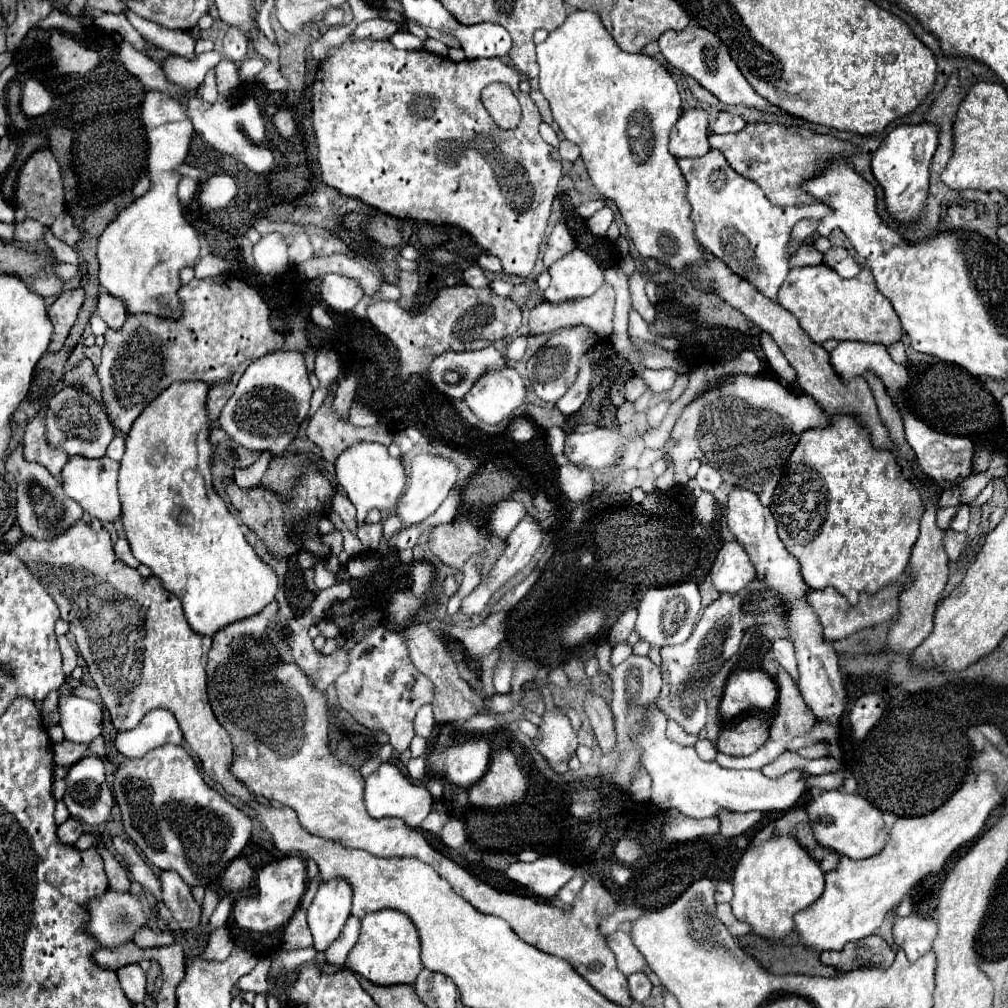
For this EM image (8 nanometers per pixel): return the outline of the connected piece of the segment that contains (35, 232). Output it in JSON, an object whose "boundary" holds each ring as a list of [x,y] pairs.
{"boundary":[[[23,221],[23,223],[15,223],[17,229],[17,239],[23,243],[37,243],[43,241],[45,237],[45,227],[37,221]]]}

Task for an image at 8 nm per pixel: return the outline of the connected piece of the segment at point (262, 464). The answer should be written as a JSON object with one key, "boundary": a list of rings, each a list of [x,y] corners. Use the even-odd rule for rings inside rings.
{"boundary":[[[263,453],[251,467],[247,467],[247,469],[235,469],[235,483],[237,483],[241,489],[259,487],[261,477],[263,477],[269,461],[271,461],[269,453]]]}

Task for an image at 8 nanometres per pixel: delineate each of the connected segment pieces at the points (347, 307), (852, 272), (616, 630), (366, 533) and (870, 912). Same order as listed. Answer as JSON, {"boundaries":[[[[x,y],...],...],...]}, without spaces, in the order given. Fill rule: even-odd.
{"boundaries":[[[[329,273],[323,276],[321,299],[333,311],[345,313],[351,311],[363,297],[363,291],[355,281],[349,281],[347,277],[339,274]]],[[[845,259],[845,261],[841,261],[841,263],[835,265],[835,271],[841,277],[855,277],[861,271],[861,267],[855,263],[855,259]]],[[[635,609],[625,611],[625,613],[619,617],[619,621],[613,625],[613,629],[611,629],[611,633],[609,633],[609,643],[615,645],[615,643],[625,641],[625,639],[629,637],[629,633],[633,631],[633,627],[635,627],[635,619],[637,619],[637,611],[635,611]]],[[[359,523],[355,535],[369,551],[377,551],[381,541],[381,523]]],[[[989,771],[977,773],[941,809],[921,817],[899,817],[881,853],[859,861],[843,855],[837,867],[825,875],[823,895],[795,915],[795,931],[803,943],[817,951],[841,951],[845,943],[873,935],[923,877],[939,873],[959,847],[981,835],[989,813],[1001,799],[997,777]]]]}

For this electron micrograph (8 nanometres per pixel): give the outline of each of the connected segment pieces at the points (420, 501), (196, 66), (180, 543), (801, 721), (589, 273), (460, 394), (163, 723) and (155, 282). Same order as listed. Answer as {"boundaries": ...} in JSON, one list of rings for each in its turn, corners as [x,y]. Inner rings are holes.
{"boundaries":[[[[427,453],[413,457],[409,485],[407,485],[405,493],[401,495],[399,503],[395,505],[395,515],[401,519],[401,525],[403,525],[401,529],[413,527],[413,525],[421,523],[423,519],[427,519],[429,515],[433,515],[437,511],[437,507],[449,495],[455,481],[457,481],[457,467],[451,461],[447,461],[443,457],[433,457],[433,455],[427,455]]],[[[219,51],[197,55],[193,61],[179,57],[179,55],[173,55],[173,57],[165,59],[163,69],[165,69],[165,75],[169,75],[173,83],[187,87],[187,97],[193,97],[195,89],[203,83],[205,73],[211,67],[215,67],[221,59],[223,59],[223,55]]],[[[175,381],[149,403],[127,435],[127,449],[119,471],[119,493],[123,503],[121,523],[133,555],[161,579],[161,585],[169,593],[179,597],[189,625],[199,635],[211,637],[217,629],[229,625],[229,621],[251,617],[269,605],[277,593],[277,577],[273,569],[255,555],[253,547],[243,537],[239,521],[229,513],[225,501],[213,489],[213,483],[209,483],[213,481],[213,443],[209,441],[211,421],[205,405],[207,393],[209,385],[205,381]],[[177,511],[189,515],[193,521],[175,517]]],[[[779,667],[779,673],[777,673],[777,685],[779,685],[779,707],[777,707],[777,717],[775,717],[775,723],[773,723],[773,727],[771,727],[771,739],[757,751],[757,753],[753,753],[753,755],[749,755],[749,757],[729,757],[729,755],[725,755],[725,753],[717,753],[717,763],[721,765],[721,767],[725,767],[725,769],[761,769],[763,765],[767,765],[767,763],[771,763],[773,759],[777,759],[781,753],[785,753],[785,747],[787,747],[787,743],[793,739],[793,737],[799,737],[799,735],[805,735],[805,733],[809,733],[811,731],[811,727],[813,727],[813,723],[815,723],[815,717],[813,717],[813,713],[809,711],[809,707],[805,705],[805,701],[801,699],[801,695],[799,695],[799,691],[797,691],[797,687],[795,687],[795,683],[793,683],[793,679],[789,677],[789,673],[785,671],[785,669],[781,669]]],[[[581,249],[569,253],[549,269],[551,285],[543,293],[551,303],[565,303],[573,299],[591,297],[603,285],[603,271]]],[[[493,347],[461,353],[445,351],[433,357],[433,361],[427,365],[427,373],[441,393],[453,399],[463,399],[473,381],[477,381],[477,377],[493,365],[505,365],[501,353]]],[[[153,711],[143,717],[143,721],[131,731],[119,731],[117,751],[125,757],[145,757],[149,751],[161,745],[181,745],[181,729],[177,729],[177,719],[167,711]]],[[[147,91],[143,107],[141,107],[141,119],[147,131],[147,143],[149,143],[149,179],[153,187],[149,193],[139,197],[133,205],[123,209],[115,221],[109,223],[109,227],[103,231],[97,247],[97,259],[99,259],[99,283],[101,287],[115,299],[123,301],[127,315],[137,313],[153,313],[159,317],[179,317],[183,313],[183,303],[177,297],[177,291],[181,287],[181,269],[193,267],[199,259],[199,239],[197,231],[189,225],[189,221],[183,217],[181,203],[177,197],[177,183],[181,175],[175,171],[181,163],[185,163],[185,157],[189,153],[191,137],[193,137],[193,125],[185,113],[185,105],[181,105],[177,99],[169,97],[167,93],[155,93]]]]}

